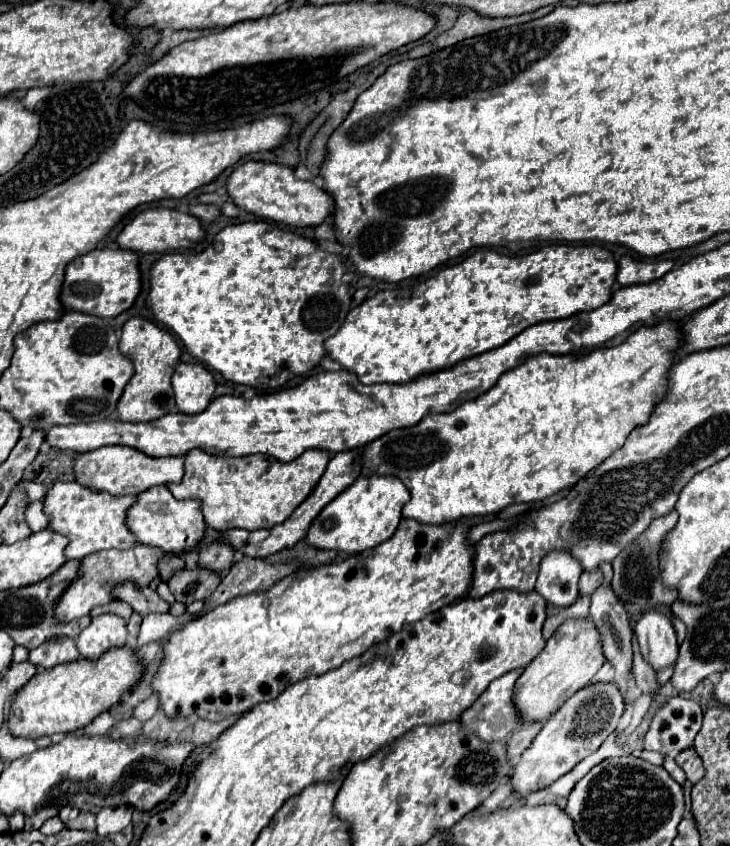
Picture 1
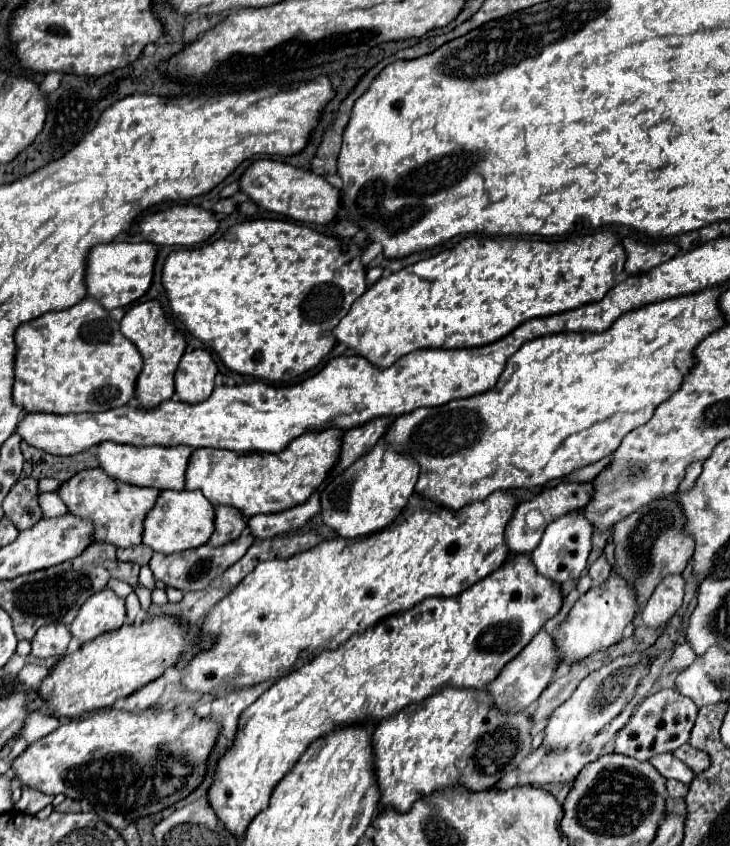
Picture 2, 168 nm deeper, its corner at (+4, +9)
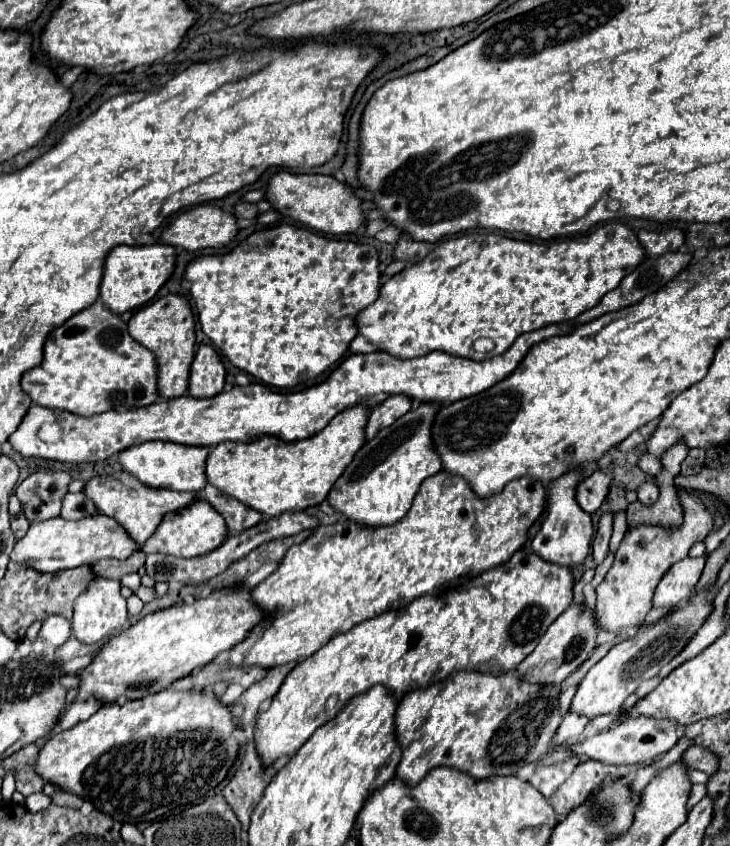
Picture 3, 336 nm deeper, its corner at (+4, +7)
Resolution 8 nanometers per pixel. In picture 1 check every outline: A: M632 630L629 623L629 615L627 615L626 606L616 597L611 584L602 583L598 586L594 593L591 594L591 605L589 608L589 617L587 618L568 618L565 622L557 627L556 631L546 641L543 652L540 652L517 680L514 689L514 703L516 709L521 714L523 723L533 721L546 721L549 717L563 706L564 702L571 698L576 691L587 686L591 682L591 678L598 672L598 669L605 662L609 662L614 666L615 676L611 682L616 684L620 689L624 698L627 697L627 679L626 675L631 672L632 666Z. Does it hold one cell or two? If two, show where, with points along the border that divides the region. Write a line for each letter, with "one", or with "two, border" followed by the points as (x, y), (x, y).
A: two, border (589, 617), (599, 633), (603, 654), (607, 661)

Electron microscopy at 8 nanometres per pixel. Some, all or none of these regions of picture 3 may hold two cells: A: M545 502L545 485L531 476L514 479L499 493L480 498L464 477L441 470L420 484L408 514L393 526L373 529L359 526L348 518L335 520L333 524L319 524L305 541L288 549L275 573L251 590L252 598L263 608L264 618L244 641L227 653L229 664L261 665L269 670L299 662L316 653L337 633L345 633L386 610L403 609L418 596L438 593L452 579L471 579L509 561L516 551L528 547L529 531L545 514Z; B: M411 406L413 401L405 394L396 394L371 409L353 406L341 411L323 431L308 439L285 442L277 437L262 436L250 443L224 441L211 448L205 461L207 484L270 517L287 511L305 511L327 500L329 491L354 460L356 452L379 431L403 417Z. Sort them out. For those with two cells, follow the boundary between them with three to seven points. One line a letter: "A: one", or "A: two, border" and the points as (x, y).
A: one
B: two, border (370, 409), (367, 422), (364, 425), (364, 438), (366, 440)

